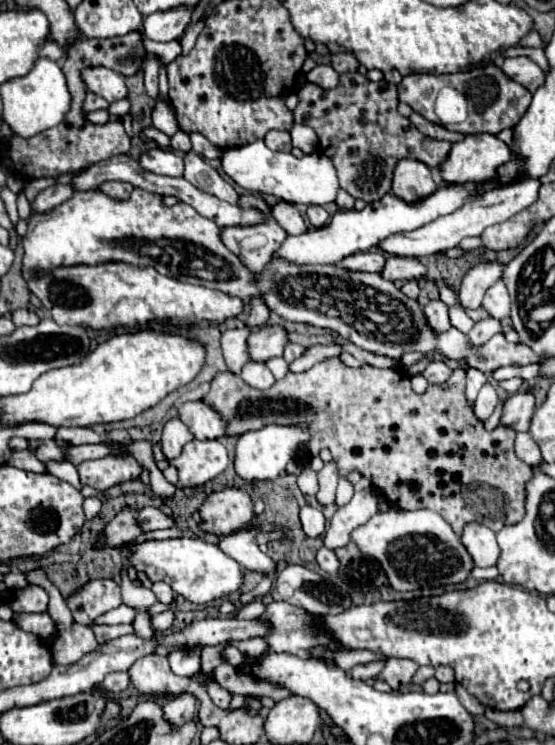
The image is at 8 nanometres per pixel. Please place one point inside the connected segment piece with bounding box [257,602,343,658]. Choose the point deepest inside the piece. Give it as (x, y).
(294, 630)

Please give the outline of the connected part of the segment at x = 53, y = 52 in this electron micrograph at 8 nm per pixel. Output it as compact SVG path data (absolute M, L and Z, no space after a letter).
M49 42L49 44L45 44L45 46L39 50L39 56L45 56L45 58L57 62L57 60L63 56L63 50L61 50L55 42Z

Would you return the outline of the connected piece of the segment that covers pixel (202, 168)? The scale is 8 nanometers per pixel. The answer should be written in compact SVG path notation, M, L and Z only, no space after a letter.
M187 152L183 154L183 164L185 164L185 174L183 178L189 180L195 188L213 194L229 204L237 204L239 202L239 194L235 192L235 188L225 182L215 168L211 168L203 158L199 158L195 152Z

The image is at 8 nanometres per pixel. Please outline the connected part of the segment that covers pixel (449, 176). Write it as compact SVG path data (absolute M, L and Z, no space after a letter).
M473 134L473 136L465 136L465 140L453 144L449 160L445 164L441 164L439 170L441 170L443 180L453 182L453 184L485 182L485 180L497 178L499 166L503 166L505 162L511 162L511 160L519 160L519 158L521 156L511 146L501 142L497 136L493 136L493 134Z

